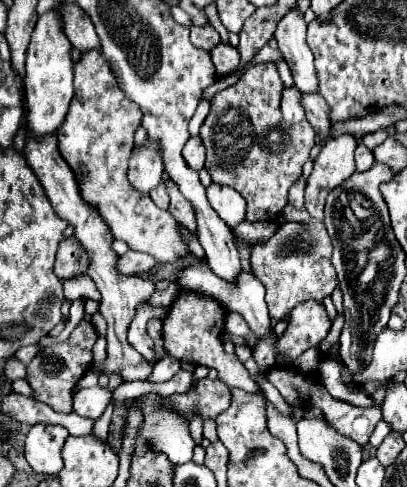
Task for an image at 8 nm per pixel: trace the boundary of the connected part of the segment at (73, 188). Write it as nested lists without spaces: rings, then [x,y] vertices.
[[[28,136],[26,160],[34,168],[34,174],[38,176],[48,200],[52,202],[52,206],[56,210],[56,214],[74,228],[74,236],[80,240],[80,244],[86,248],[86,252],[90,256],[90,268],[88,268],[86,274],[96,282],[96,286],[102,294],[100,314],[108,322],[108,334],[106,334],[108,358],[106,358],[104,364],[94,364],[94,368],[102,370],[104,374],[120,372],[124,380],[148,380],[148,376],[152,374],[152,364],[148,360],[144,360],[138,352],[134,352],[134,348],[126,340],[126,330],[132,322],[136,304],[140,304],[142,300],[148,300],[154,294],[154,282],[146,280],[142,276],[122,276],[118,272],[116,266],[118,266],[120,256],[112,250],[114,236],[110,236],[110,228],[104,224],[100,212],[92,204],[86,204],[86,200],[82,200],[78,180],[76,180],[74,172],[70,170],[70,166],[66,164],[66,160],[62,160],[62,156],[58,152],[56,136],[46,136],[44,140],[36,140],[36,138]]]

